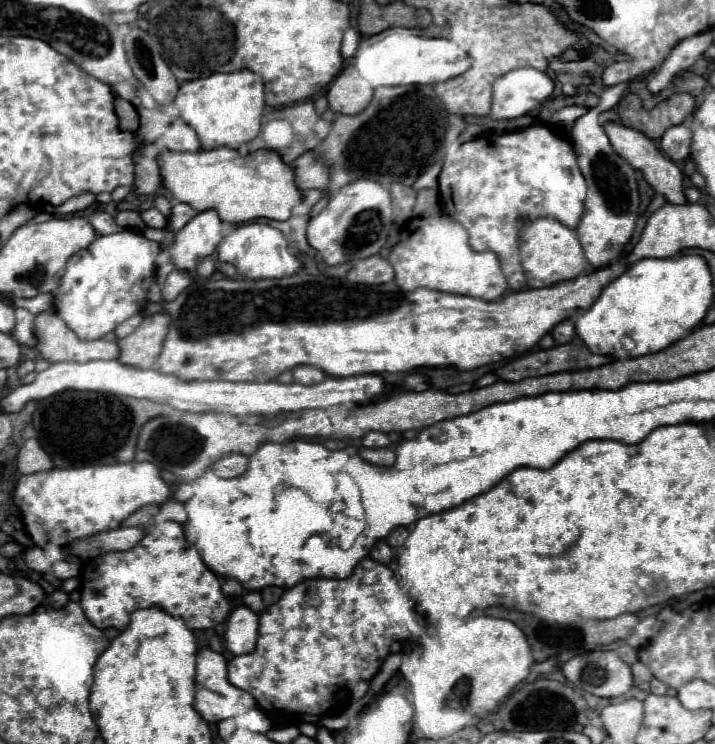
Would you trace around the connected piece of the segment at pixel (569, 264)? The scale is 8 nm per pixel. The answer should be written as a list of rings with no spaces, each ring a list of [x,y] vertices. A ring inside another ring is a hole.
[[[538,218],[524,224],[520,230],[520,260],[530,288],[552,286],[556,282],[576,278],[588,270],[588,260],[584,258],[576,232],[562,226],[554,218]]]

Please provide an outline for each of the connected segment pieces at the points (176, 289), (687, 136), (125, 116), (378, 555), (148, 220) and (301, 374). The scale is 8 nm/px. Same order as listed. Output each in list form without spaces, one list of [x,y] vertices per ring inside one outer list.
[[[174,270],[164,282],[164,300],[174,300],[182,290],[186,290],[190,286],[190,282],[192,282],[192,278],[188,272]]]
[[[678,124],[664,132],[660,140],[660,150],[674,162],[680,162],[690,156],[690,140],[692,140],[690,128],[686,124]]]
[[[116,98],[116,114],[120,118],[122,130],[136,130],[138,128],[138,114],[130,102]]]
[[[382,540],[382,542],[378,542],[376,546],[374,546],[374,550],[372,550],[372,554],[370,554],[374,560],[378,560],[378,562],[384,562],[384,564],[388,564],[390,560],[392,560],[392,548]]]
[[[156,208],[144,210],[140,216],[142,216],[144,224],[146,224],[146,226],[150,226],[150,228],[164,228],[164,226],[166,226],[166,218],[164,218]]]
[[[296,366],[292,370],[292,376],[300,384],[318,384],[326,378],[326,374],[320,368],[314,368],[314,366]]]

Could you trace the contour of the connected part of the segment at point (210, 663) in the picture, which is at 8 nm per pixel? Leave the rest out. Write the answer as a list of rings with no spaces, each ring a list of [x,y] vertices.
[[[204,648],[204,650],[198,652],[195,682],[194,708],[210,724],[218,724],[218,722],[228,718],[234,720],[236,716],[246,714],[248,708],[252,710],[252,706],[254,706],[253,708],[260,708],[248,692],[244,692],[244,690],[240,690],[240,688],[236,688],[236,686],[232,686],[228,682],[228,676],[226,676],[226,658],[222,654],[218,654],[218,652],[212,652],[210,648]]]

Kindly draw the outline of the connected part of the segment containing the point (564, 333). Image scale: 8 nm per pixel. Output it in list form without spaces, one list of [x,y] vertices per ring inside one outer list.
[[[566,320],[560,322],[554,330],[552,330],[552,338],[556,340],[556,344],[568,344],[574,338],[574,322]]]

